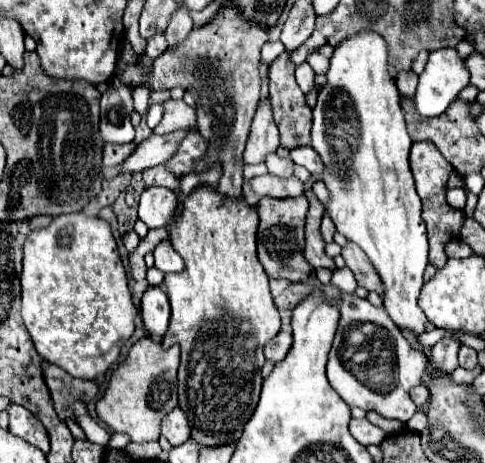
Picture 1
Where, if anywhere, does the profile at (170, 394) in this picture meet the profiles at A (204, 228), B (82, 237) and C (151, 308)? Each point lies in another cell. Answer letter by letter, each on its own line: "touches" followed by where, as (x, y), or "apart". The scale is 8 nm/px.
A: touches (178, 367)
B: touches (114, 366)
C: touches (153, 337)

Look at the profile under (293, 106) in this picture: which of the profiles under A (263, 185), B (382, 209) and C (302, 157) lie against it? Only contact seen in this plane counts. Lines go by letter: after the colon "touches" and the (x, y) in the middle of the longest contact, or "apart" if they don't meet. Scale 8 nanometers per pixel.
A: apart
B: touches (310, 126)
C: touches (299, 146)

